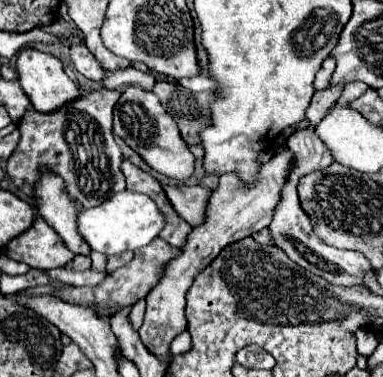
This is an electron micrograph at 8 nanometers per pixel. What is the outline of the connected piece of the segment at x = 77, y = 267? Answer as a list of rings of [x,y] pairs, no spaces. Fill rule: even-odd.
[[[75,256],[65,268],[67,270],[75,270],[75,272],[85,272],[85,270],[91,268],[91,258],[87,258],[87,256]]]

